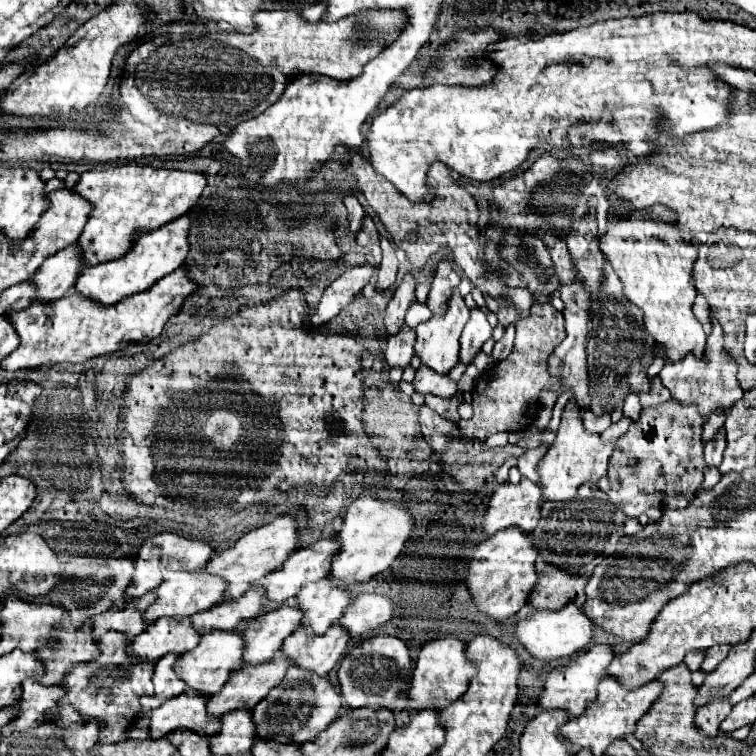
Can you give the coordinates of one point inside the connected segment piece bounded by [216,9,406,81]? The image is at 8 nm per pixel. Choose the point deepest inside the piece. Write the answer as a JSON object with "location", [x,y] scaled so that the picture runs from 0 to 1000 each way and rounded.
{"location":[450,66]}

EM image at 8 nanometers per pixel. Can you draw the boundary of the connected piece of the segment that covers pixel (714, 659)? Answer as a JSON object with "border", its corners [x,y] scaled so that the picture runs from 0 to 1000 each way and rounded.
{"border":[[[946,853],[939,857],[954,861],[934,861],[934,872],[931,872],[931,877],[929,877],[929,885],[931,885],[931,888],[944,888],[944,882],[950,882],[950,877],[955,877],[955,872],[963,866],[963,861],[967,860],[968,854]]]}

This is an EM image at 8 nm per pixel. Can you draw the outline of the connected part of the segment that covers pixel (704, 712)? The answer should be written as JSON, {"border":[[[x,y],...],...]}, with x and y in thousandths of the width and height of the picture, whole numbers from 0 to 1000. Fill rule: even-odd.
{"border":[[[947,922],[923,938],[921,956],[931,967],[931,972],[947,972],[955,951],[960,951],[960,946],[966,946],[966,940],[968,940],[966,925]]]}

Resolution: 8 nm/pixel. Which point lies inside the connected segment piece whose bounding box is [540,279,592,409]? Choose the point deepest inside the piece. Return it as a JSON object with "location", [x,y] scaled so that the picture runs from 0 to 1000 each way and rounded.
{"location":[751,478]}

